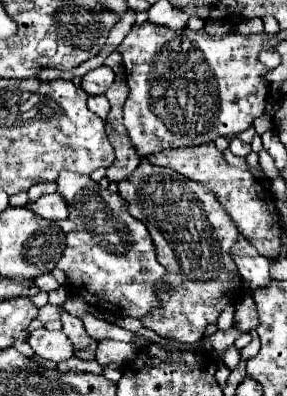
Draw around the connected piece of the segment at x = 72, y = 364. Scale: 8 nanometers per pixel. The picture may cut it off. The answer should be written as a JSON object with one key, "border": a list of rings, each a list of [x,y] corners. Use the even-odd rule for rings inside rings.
{"border":[[[69,358],[65,362],[61,362],[57,366],[57,370],[61,372],[69,372],[69,370],[75,370],[75,372],[93,372],[93,374],[101,374],[101,366],[99,362],[85,362],[85,360],[79,360],[79,358]]]}

